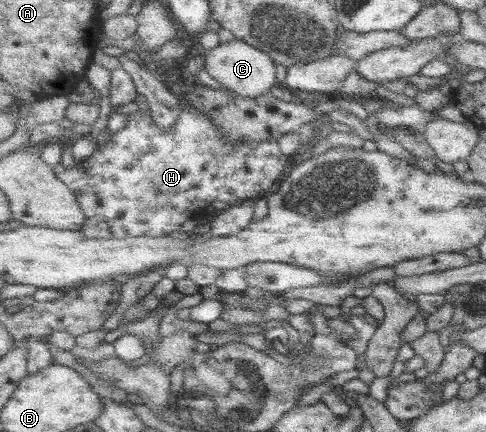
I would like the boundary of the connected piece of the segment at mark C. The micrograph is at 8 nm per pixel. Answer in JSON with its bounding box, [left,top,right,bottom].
[204,38,280,97]

